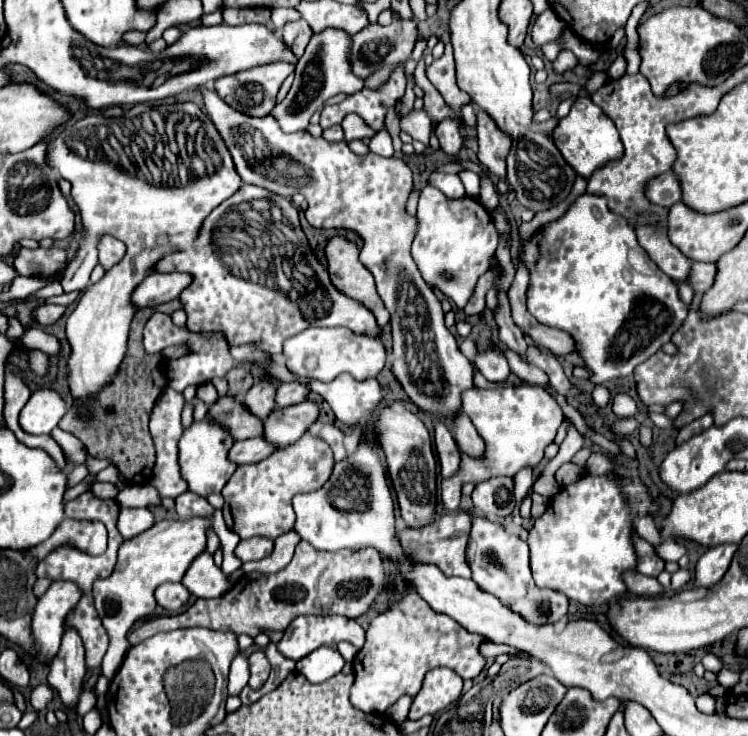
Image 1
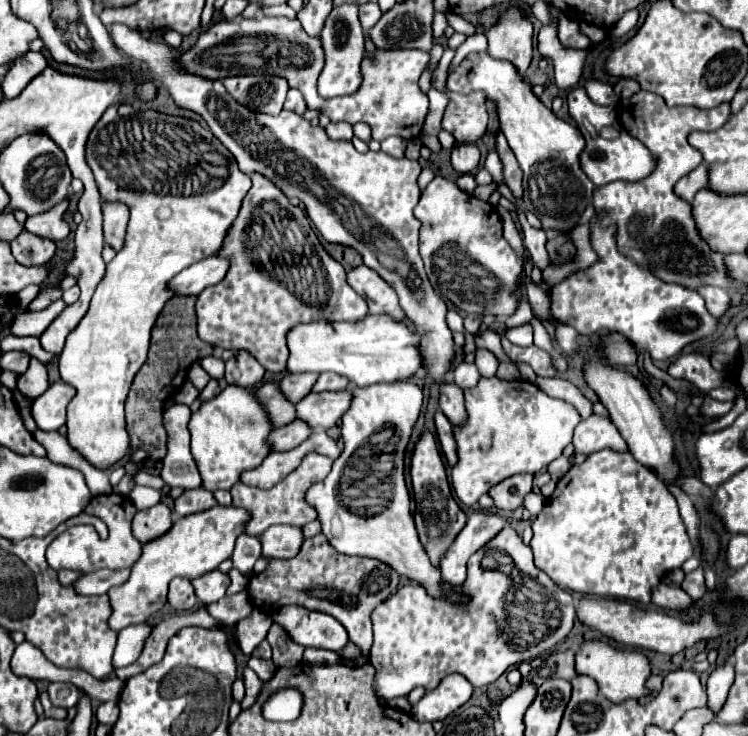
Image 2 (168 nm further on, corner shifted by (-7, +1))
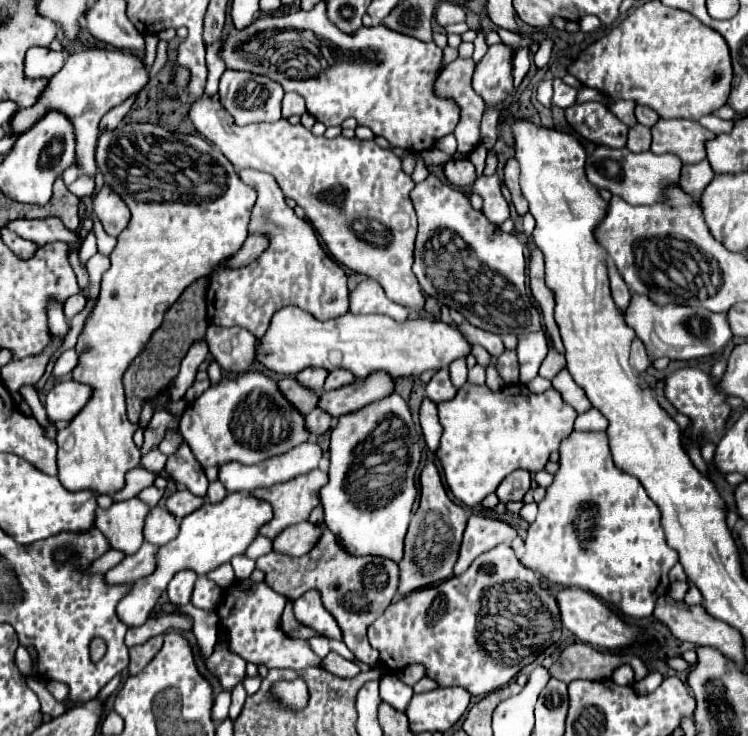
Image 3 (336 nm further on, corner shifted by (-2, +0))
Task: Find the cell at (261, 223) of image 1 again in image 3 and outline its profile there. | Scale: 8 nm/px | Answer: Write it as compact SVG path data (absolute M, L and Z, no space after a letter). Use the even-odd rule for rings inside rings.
M242 169L238 175L258 193L248 233L270 235L270 247L266 247L266 251L246 267L220 269L212 275L206 291L208 323L218 327L246 327L256 335L256 339L262 339L272 315L286 305L296 305L320 321L348 313L348 285L344 269L322 249L312 225L306 219L300 219L284 203L284 195L276 179L256 169Z

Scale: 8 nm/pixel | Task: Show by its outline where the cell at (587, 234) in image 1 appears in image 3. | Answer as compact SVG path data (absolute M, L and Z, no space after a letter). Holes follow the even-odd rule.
M632 293L626 309L620 309L628 327L634 329L636 337L642 339L646 353L652 361L668 357L674 361L688 361L712 355L712 349L722 349L730 339L732 331L726 323L726 313L714 313L704 307L686 307L686 305L658 305L650 301L648 295Z

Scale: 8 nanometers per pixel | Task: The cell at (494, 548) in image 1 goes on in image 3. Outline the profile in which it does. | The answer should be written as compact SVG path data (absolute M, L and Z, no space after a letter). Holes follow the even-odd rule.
M500 543L498 547L482 553L478 559L474 559L466 573L450 577L432 587L412 591L390 603L384 615L368 627L370 645L380 653L378 665L388 673L396 673L418 663L424 665L426 677L434 679L438 687L458 685L470 695L486 695L506 685L522 667L532 663L546 647L556 643L560 633L560 611L548 581L524 567L508 543Z

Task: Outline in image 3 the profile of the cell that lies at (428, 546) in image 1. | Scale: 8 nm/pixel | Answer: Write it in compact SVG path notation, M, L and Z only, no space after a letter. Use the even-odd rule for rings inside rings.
M472 515L464 531L458 561L454 565L454 575L462 575L480 553L496 547L498 543L510 543L514 537L516 529L512 525L498 519Z

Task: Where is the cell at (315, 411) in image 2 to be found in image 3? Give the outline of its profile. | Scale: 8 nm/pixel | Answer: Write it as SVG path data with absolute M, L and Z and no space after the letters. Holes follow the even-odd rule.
M374 373L370 379L358 379L346 387L320 393L318 409L326 411L332 419L338 419L340 415L358 411L366 403L374 403L390 395L392 389L394 381L386 373Z

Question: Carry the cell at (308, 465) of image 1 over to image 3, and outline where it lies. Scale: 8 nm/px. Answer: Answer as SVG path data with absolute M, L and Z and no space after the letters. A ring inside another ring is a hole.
M314 469L306 475L290 479L286 483L278 483L270 489L250 491L256 499L268 499L274 509L274 517L270 523L260 527L260 535L274 539L282 529L294 523L302 523L308 519L312 509L320 503L320 489L326 485L328 473L322 469Z

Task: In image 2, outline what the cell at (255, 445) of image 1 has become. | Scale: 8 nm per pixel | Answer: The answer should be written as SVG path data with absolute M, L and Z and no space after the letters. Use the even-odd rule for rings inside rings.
M295 420L287 426L277 428L269 440L271 440L273 450L291 450L291 448L299 446L303 440L307 440L311 434L313 434L313 428L307 422Z

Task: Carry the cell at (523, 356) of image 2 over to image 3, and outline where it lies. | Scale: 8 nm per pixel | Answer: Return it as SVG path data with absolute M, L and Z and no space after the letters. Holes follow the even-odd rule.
M506 349L500 357L498 357L498 365L496 365L500 377L504 379L506 385L518 381L518 357L514 349Z

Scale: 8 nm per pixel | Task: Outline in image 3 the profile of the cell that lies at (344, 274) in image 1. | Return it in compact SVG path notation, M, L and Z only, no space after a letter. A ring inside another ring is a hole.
M366 279L354 287L350 293L350 311L352 313L384 313L394 321L406 321L408 309L390 301L374 279Z

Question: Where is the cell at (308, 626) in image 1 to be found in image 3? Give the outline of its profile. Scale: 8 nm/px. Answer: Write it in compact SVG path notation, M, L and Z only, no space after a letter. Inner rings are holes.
M306 591L302 597L294 601L292 609L294 609L294 617L298 617L298 623L302 623L304 627L314 629L316 633L328 639L336 639L336 641L342 639L340 627L336 619L320 603L318 591Z

